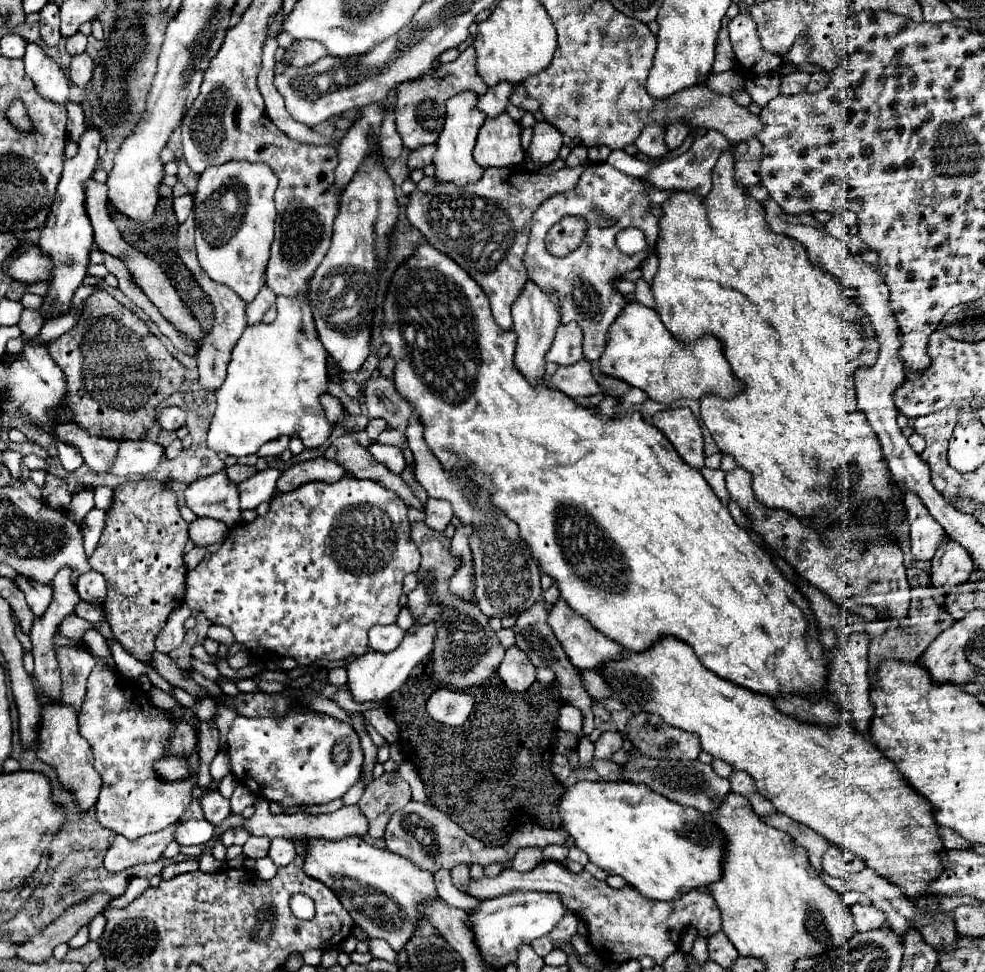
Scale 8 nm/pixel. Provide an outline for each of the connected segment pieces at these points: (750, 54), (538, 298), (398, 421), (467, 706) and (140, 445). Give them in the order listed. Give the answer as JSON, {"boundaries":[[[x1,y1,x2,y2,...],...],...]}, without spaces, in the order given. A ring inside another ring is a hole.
{"boundaries":[[[738,13,738,17,730,21,728,31,736,61,744,71,752,75,768,75,770,71,776,71,782,65,780,55,770,53,762,47,756,23,750,13]],[[526,283,524,291,520,295,520,299,512,305,512,315,514,315,514,331,518,335,518,347,516,347,516,359,514,359,514,367,536,387,540,383,544,383,544,355,548,353,552,339,554,339,554,331,560,325,560,317,558,317,558,303,556,303,556,295,548,295,544,291,540,291,536,287,536,283]],[[372,377,366,383,364,393,366,393,364,405,372,419,374,417,384,419,390,427,400,429,400,431,404,431,408,427,414,409,402,395,398,395,392,379]],[[436,689,432,697,428,699,428,713,434,721,440,721,444,725,460,727,472,713,474,697,464,691,452,691,452,689]],[[122,441,108,473,112,475,148,475,164,459,164,447,152,441]]]}

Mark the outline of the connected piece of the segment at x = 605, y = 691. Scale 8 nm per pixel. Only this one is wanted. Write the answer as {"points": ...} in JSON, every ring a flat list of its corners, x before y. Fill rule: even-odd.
{"points":[[580,671,580,679,582,679,582,685,584,685,586,693,592,697,592,701,600,703,600,701,612,697,612,689,608,687,608,683,598,673]]}

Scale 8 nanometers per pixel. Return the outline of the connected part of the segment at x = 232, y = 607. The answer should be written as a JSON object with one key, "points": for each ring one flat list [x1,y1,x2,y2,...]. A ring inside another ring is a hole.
{"points":[[344,475,336,483,304,483,296,487,296,491,276,495,270,503,270,511,264,517,256,517,252,523,240,523,234,529,228,531,222,547,210,555,210,559,202,559,196,569,188,571,186,575,186,595,184,601,190,609,204,613,204,617,214,623,214,625,224,625,232,629,234,637,252,653,252,657,258,655,258,647,268,649,274,657,292,657,300,665,312,665,312,663,338,663,344,661,346,657,354,655,360,657,364,655,370,645,368,645,368,631,372,625,390,625,396,623,398,613,400,613,400,595,402,595,402,579,408,573,418,571,420,567,420,553,418,547,412,543,410,537,410,523,408,523,408,507,400,503,398,495,392,495,392,491,384,491,380,483,372,483,366,479,352,479,350,475]]}

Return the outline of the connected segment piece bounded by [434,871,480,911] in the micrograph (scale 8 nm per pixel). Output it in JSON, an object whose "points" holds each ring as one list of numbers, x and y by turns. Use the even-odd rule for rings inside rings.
{"points":[[436,871,434,873,434,883,436,883,436,891,438,891,438,897,444,899,448,905,452,907,460,907,464,911,470,911,474,909,480,901,474,899,474,897,468,897,466,893,458,891,454,885,452,885,452,879,450,879,450,871]]}

